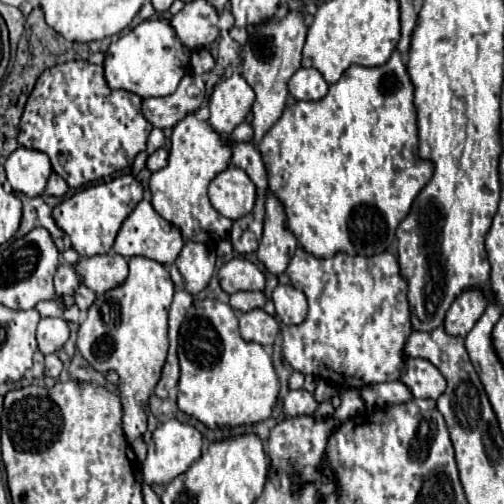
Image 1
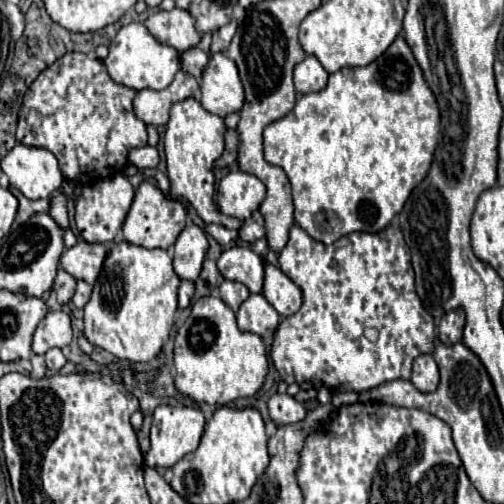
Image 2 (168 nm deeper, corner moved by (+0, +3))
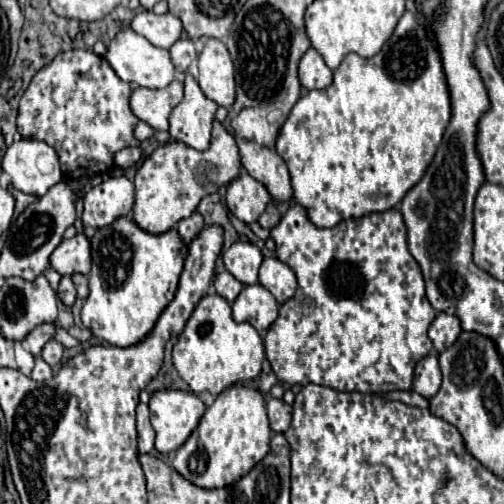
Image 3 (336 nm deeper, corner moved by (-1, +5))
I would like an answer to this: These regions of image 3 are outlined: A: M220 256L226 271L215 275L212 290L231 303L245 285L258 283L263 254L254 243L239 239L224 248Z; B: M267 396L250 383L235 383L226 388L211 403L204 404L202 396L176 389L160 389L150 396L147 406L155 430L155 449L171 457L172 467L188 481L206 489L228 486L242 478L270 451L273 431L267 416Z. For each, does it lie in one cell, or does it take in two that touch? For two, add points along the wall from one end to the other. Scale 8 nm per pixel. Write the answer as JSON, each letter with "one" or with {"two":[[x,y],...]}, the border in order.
{"A":{"two":[[226,271],[229,271],[245,284]]},"B":{"two":[[208,404],[196,427],[171,455]]}}

